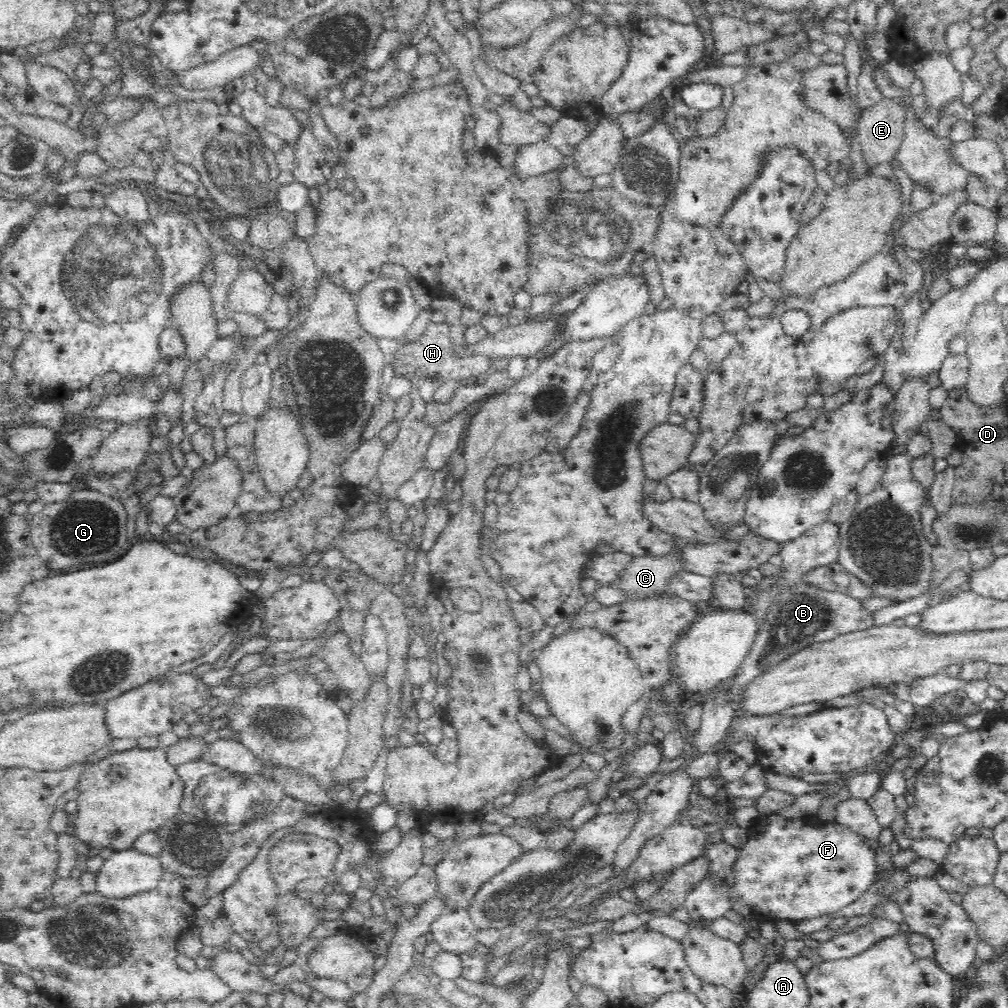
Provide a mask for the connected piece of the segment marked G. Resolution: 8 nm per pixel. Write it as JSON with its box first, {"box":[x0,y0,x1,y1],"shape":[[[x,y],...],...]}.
{"box":[28,487,131,570],"shape":[[[81,487],[72,489],[61,501],[46,504],[28,524],[29,539],[49,570],[62,570],[88,562],[114,562],[114,558],[122,556],[124,548],[131,542],[127,536],[128,510],[124,503],[107,494]]]}

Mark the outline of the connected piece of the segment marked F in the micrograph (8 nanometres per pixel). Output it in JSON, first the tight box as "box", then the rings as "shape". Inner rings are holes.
{"box":[738,814,877,921],"shape":[[[782,814],[761,815],[748,829],[747,842],[738,856],[738,892],[750,903],[757,916],[766,919],[800,921],[834,914],[857,898],[862,898],[874,884],[877,874],[875,850],[870,839],[842,822],[827,822],[821,826],[804,825],[800,819]]]}

